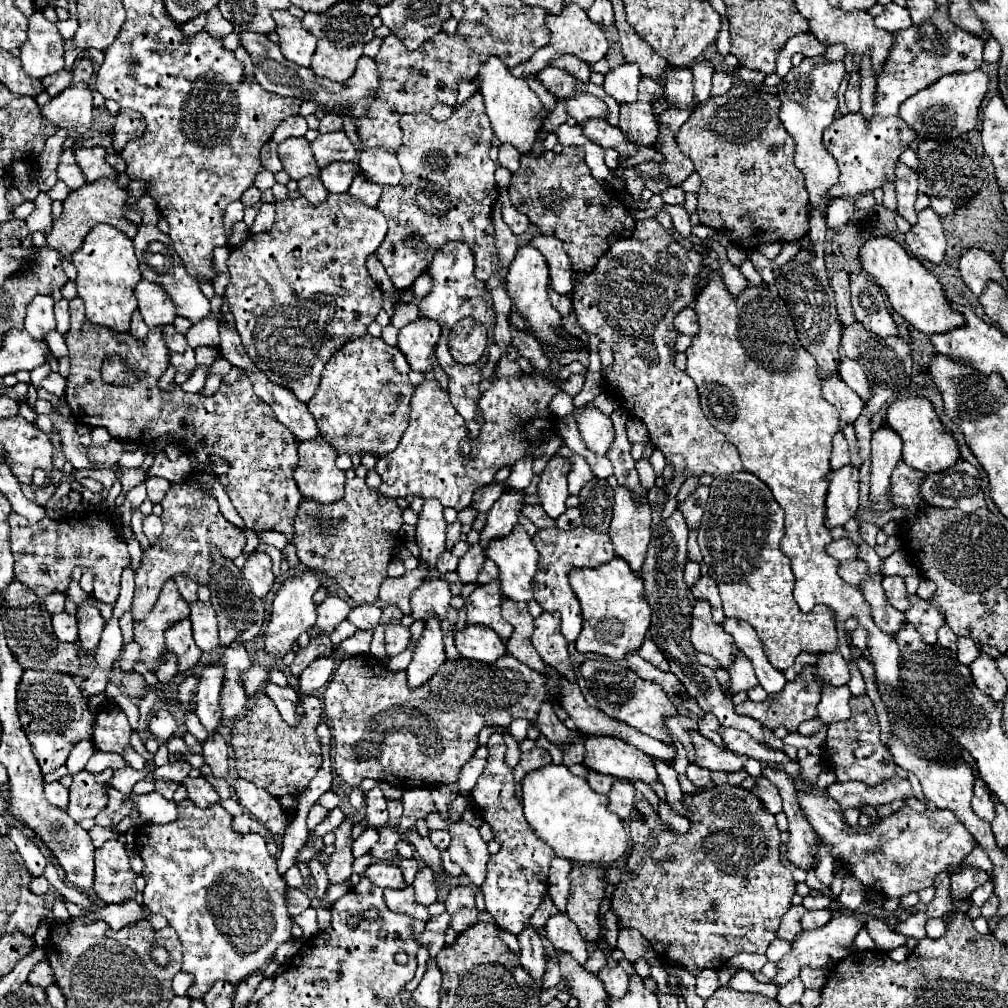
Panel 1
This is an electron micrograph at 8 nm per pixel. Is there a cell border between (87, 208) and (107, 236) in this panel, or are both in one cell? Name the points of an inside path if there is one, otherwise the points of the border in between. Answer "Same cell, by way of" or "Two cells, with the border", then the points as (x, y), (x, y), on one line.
Two cells, with the border (70, 261), (72, 255), (81, 249), (85, 238), (97, 224), (110, 224), (132, 239)

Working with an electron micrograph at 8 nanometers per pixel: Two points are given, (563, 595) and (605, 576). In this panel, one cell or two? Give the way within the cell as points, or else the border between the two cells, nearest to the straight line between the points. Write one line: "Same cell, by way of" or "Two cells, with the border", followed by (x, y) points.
Two cells, with the border (575, 643), (582, 630), (583, 617), (579, 599), (575, 596), (569, 582), (569, 572), (572, 572), (575, 568), (598, 568), (616, 557)

